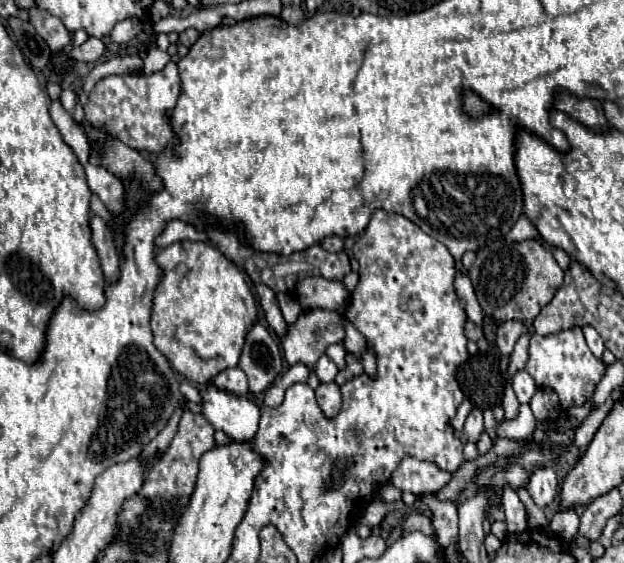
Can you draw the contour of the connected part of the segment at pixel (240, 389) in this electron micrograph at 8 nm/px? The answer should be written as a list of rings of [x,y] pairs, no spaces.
[[[233,367],[233,369],[225,369],[221,371],[213,383],[223,389],[223,391],[229,391],[229,393],[235,393],[235,395],[247,395],[249,389],[247,389],[247,377],[243,373],[243,369],[239,367]]]

